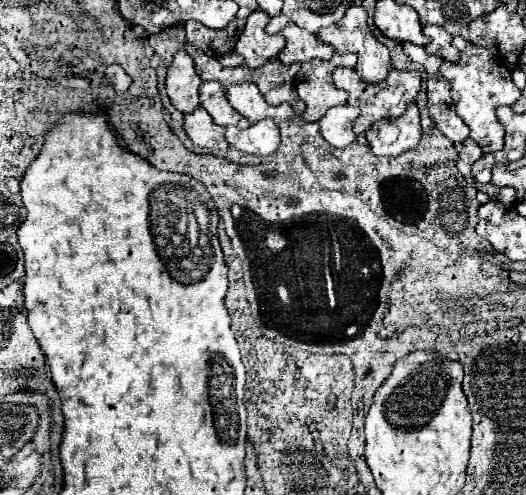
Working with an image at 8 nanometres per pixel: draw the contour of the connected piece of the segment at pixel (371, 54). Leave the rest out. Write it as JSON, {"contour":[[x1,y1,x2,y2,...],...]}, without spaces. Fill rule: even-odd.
{"contour":[[352,6,346,10,344,18,328,28,322,28,318,32,318,38,322,42,328,42,336,48,336,52,344,52,344,50,350,50,350,52,356,52,358,54,358,64,356,64,356,72,360,74,360,78,364,78,364,82,382,82,388,74,388,70,392,68,390,66,390,54,388,54,388,48,384,44,380,44,376,40,376,36,372,34,372,30,368,28,368,14,362,6]]}

